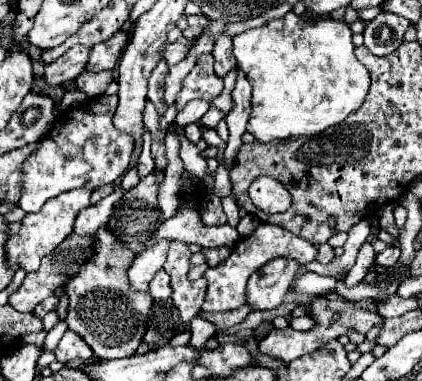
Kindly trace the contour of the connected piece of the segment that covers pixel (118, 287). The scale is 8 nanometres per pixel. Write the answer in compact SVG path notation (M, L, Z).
M100 226L96 232L96 256L92 256L78 276L68 280L64 286L64 292L70 298L66 316L68 328L76 330L102 360L132 356L146 332L152 296L144 292L132 292L128 288L126 272L132 260L134 252L114 238L108 232L108 226Z

